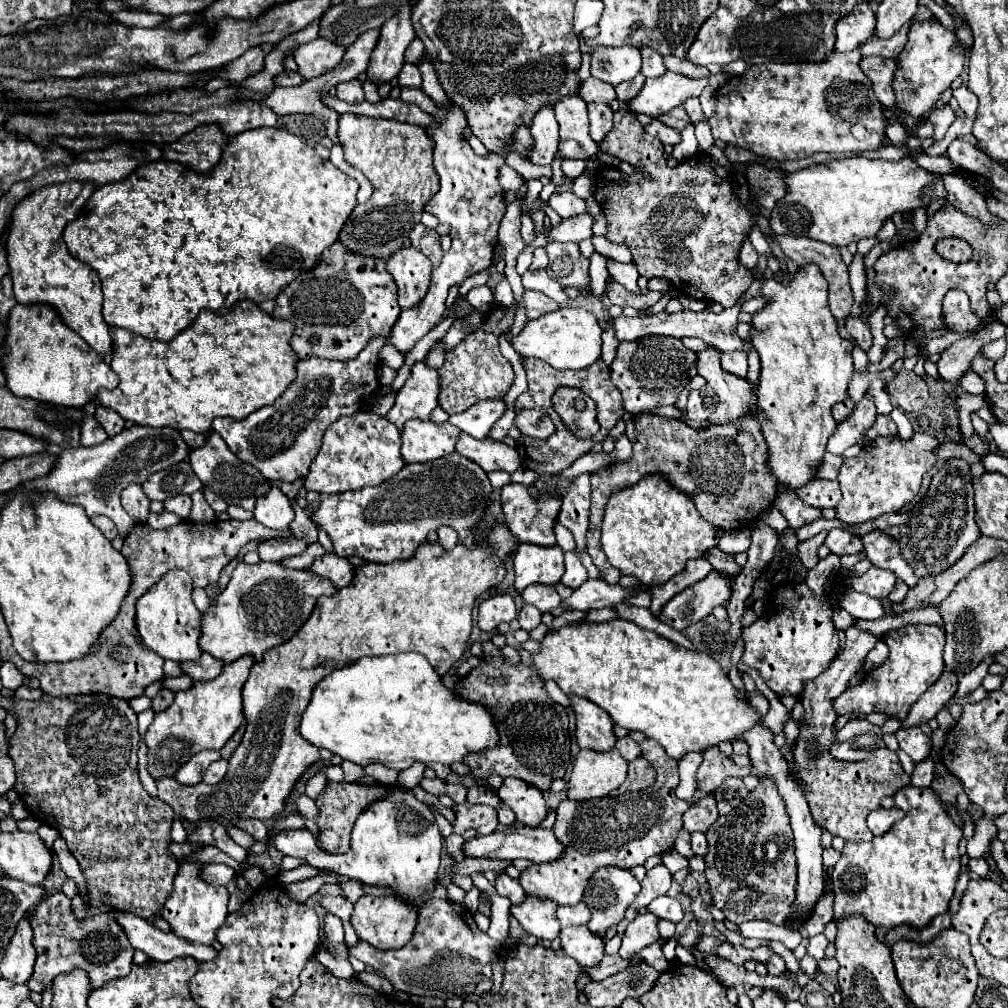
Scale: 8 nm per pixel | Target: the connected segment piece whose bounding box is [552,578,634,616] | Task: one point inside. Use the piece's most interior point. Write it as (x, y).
(593, 593)

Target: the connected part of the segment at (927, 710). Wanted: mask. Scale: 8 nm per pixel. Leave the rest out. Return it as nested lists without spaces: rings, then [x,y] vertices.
[[[944,672],[938,684],[934,684],[928,692],[924,692],[924,696],[920,696],[920,700],[910,708],[906,720],[902,722],[902,728],[914,728],[932,720],[944,708],[944,702],[954,696],[956,684],[958,684],[956,674]]]

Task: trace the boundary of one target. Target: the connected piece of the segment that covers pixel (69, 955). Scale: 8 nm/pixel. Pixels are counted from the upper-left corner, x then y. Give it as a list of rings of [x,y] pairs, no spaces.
[[[52,852],[52,870],[48,874],[48,878],[42,882],[41,886],[46,890],[47,896],[36,906],[34,910],[34,920],[32,920],[32,930],[34,930],[34,948],[36,948],[36,966],[34,966],[34,976],[28,982],[28,988],[32,992],[42,992],[44,986],[51,986],[56,974],[62,972],[70,972],[72,968],[84,968],[90,974],[90,982],[92,988],[98,988],[106,982],[110,982],[112,978],[120,978],[120,976],[128,976],[130,968],[132,968],[132,956],[134,956],[134,948],[130,946],[130,940],[126,940],[126,932],[122,932],[122,926],[114,920],[114,916],[110,914],[98,914],[98,916],[90,916],[84,920],[78,920],[72,910],[70,910],[70,898],[66,898],[64,892],[60,892],[57,887],[59,882],[63,882],[65,873],[61,870],[57,855]]]

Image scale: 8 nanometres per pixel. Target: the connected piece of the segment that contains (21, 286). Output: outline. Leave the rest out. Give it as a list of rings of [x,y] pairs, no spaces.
[[[64,182],[45,186],[24,198],[12,212],[6,252],[16,302],[22,306],[48,304],[60,314],[68,328],[80,334],[100,356],[104,356],[112,350],[112,336],[100,310],[100,278],[88,264],[72,258],[62,240],[64,226],[78,216],[94,190],[94,182]]]

